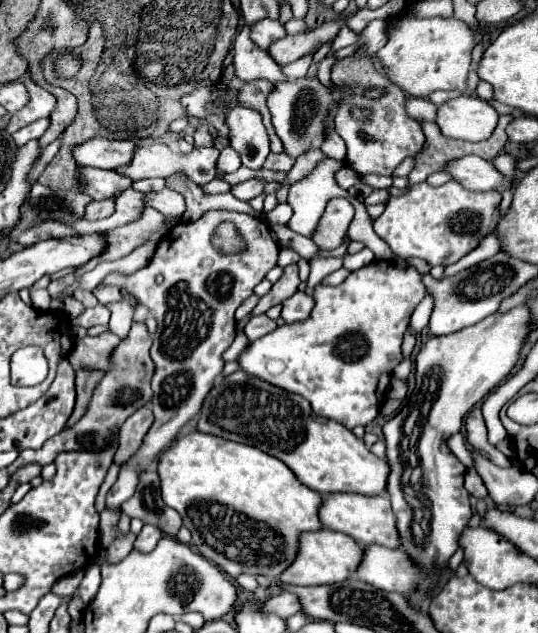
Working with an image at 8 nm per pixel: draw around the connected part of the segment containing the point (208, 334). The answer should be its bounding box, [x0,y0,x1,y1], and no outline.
[99,211,279,509]

